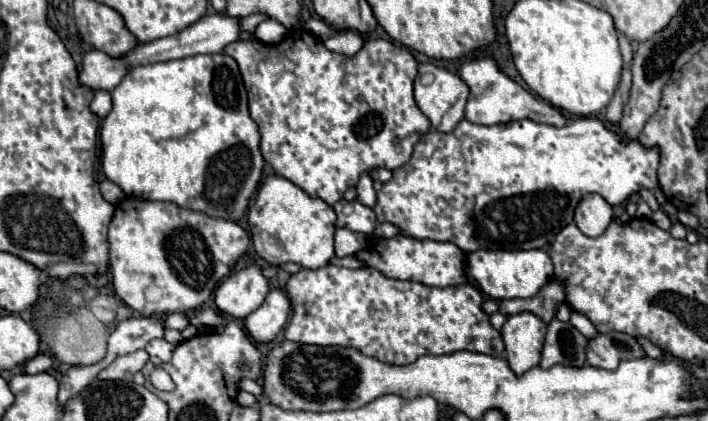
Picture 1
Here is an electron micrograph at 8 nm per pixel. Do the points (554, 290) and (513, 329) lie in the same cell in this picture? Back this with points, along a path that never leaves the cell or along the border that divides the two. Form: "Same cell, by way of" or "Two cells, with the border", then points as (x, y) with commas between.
Two cells, with the border (508, 315), (521, 313), (521, 311), (530, 311), (537, 315), (537, 317), (543, 319), (543, 321), (545, 321), (545, 323), (548, 324)

